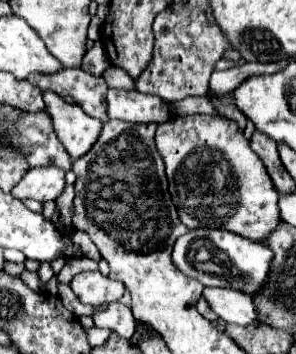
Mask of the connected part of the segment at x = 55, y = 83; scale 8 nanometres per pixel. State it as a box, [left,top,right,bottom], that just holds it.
[28,68,106,122]

